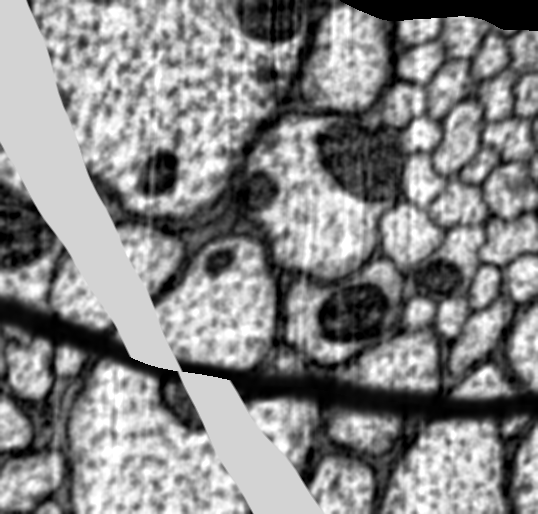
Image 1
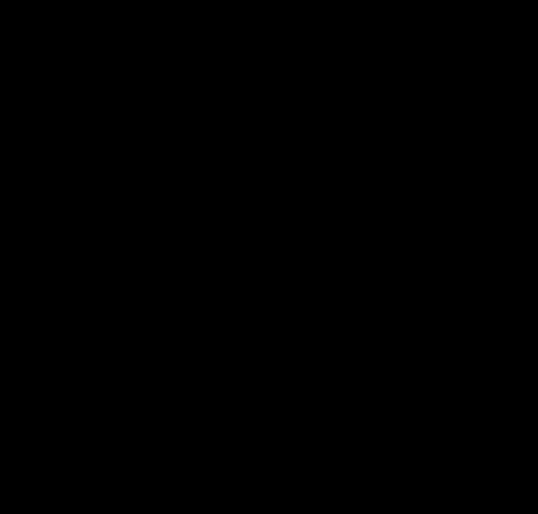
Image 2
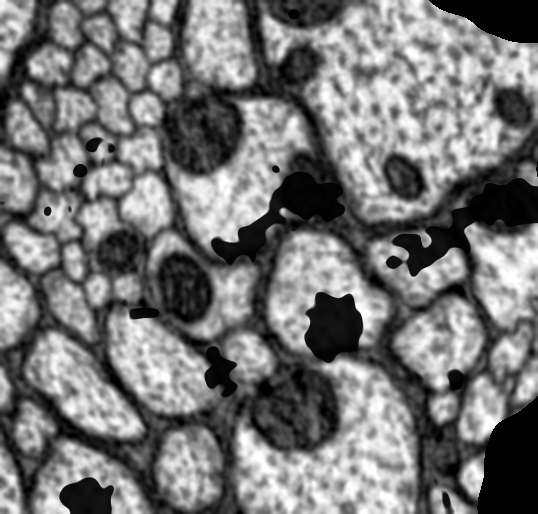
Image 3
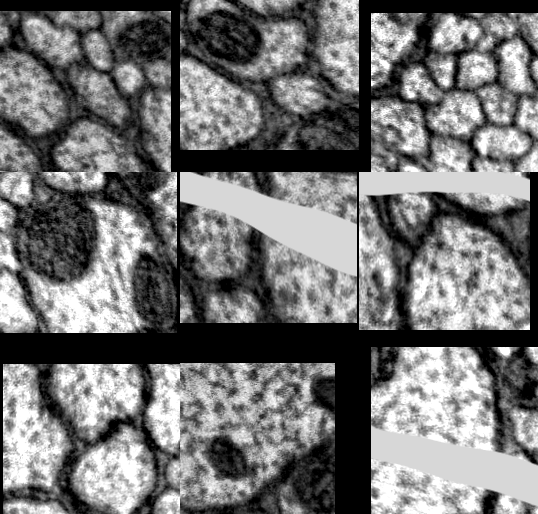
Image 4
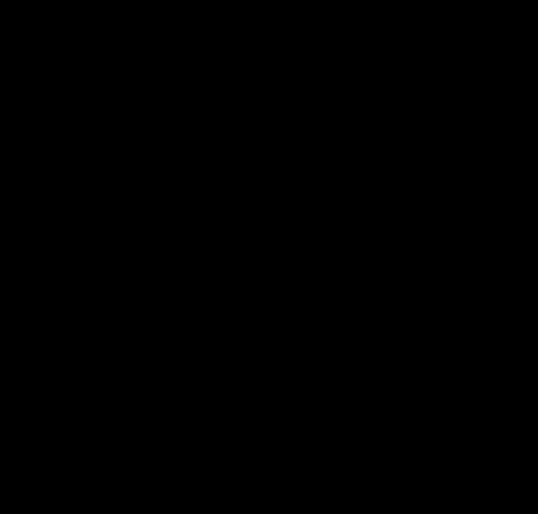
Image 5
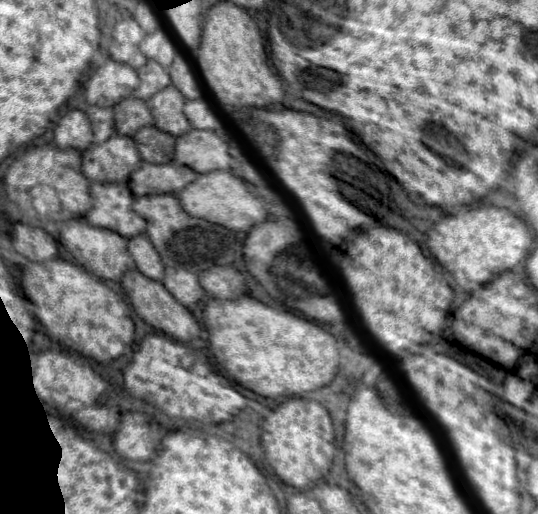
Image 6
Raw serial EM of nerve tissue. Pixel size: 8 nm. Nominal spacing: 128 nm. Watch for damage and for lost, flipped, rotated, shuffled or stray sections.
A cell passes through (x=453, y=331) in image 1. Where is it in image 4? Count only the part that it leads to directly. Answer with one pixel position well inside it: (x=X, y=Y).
(x=129, y=78)

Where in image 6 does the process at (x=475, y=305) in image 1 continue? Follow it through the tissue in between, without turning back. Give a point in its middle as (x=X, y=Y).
(x=147, y=261)

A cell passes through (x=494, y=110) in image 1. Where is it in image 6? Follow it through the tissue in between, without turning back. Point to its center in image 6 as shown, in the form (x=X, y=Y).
(x=153, y=80)

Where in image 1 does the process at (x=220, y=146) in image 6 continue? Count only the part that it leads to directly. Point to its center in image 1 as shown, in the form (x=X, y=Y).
(x=417, y=182)

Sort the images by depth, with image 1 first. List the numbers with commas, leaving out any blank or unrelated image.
1, 3, 4, 6

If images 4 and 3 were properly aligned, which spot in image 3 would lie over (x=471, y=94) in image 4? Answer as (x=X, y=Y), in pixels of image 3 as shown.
(x=77, y=132)

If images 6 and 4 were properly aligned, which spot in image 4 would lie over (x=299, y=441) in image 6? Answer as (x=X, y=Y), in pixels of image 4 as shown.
(x=218, y=235)

